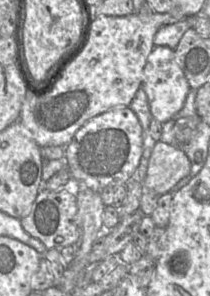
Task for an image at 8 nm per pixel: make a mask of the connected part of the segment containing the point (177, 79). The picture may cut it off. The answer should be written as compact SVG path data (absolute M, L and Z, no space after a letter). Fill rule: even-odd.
M155 46L149 54L141 84L147 95L151 114L156 121L165 123L171 120L183 108L191 88L176 61L174 49L165 46Z

